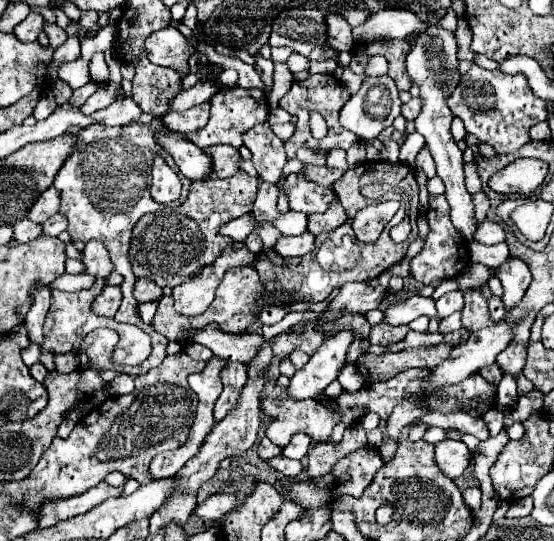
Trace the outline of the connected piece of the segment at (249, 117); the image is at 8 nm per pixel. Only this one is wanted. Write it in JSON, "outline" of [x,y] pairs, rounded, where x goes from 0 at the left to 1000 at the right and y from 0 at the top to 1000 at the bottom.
{"outline":[[[394,166],[383,177],[383,200],[379,200],[379,222],[375,229],[357,240],[357,244],[343,244],[329,255],[350,262],[361,274],[370,275],[379,270],[404,266],[412,259],[412,266],[433,274],[437,270],[437,244],[444,244],[448,237],[477,226],[484,218],[484,189],[473,166]]]}

